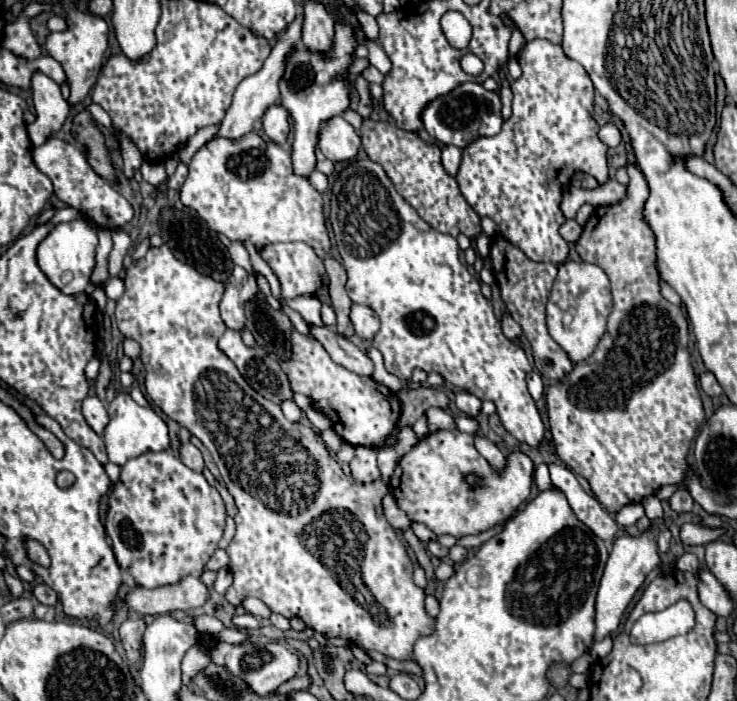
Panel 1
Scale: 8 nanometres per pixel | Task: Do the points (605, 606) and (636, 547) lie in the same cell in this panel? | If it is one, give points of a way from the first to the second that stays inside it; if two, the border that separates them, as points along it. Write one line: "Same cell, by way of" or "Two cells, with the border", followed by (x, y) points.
Same cell, by way of (614, 583)

